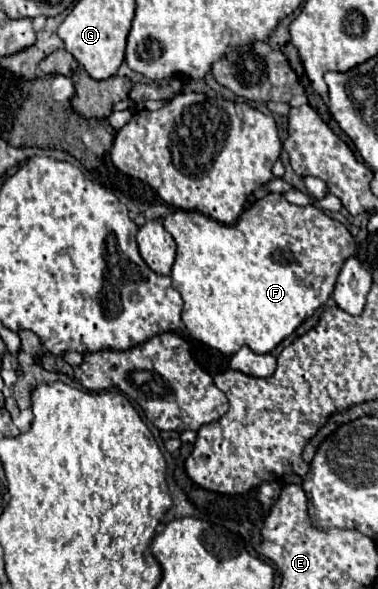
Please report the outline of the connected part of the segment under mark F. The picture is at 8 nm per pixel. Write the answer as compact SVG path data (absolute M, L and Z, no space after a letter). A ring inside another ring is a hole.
M268 193L266 197L258 199L252 207L248 207L236 225L220 225L218 221L202 215L202 213L196 213L196 211L174 211L170 215L164 217L164 229L174 237L176 245L178 245L178 251L176 251L176 261L174 261L174 277L172 277L172 283L174 287L180 291L182 295L182 321L186 325L186 329L190 331L190 335L202 343L206 343L208 347L212 349L218 349L220 353L224 355L234 355L242 345L248 345L252 351L256 353L270 353L272 349L276 349L286 337L290 337L308 317L314 315L316 309L320 309L328 297L332 295L334 291L334 285L336 285L336 279L338 279L338 273L340 273L340 267L344 265L344 261L348 257L352 257L356 253L356 243L354 243L354 237L350 235L350 231L336 219L328 217L324 211L320 211L318 207L314 205L306 205L306 207L298 207L298 205L292 205L288 203L280 193Z

